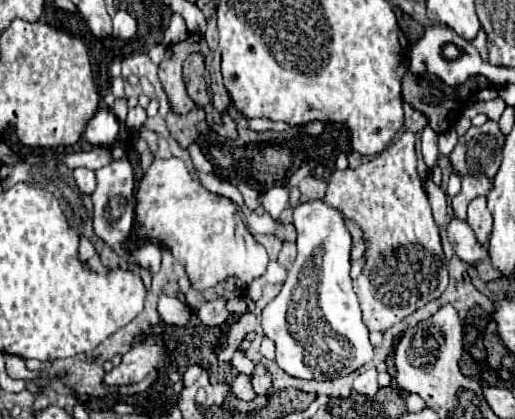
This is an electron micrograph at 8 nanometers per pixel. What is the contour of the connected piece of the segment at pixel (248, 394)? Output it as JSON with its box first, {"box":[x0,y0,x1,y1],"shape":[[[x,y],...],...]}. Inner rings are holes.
{"box":[231,373,257,401],"shape":[[[243,373],[231,383],[231,391],[241,401],[253,401],[257,397],[257,393],[251,387],[251,379],[247,375],[243,375]]]}

